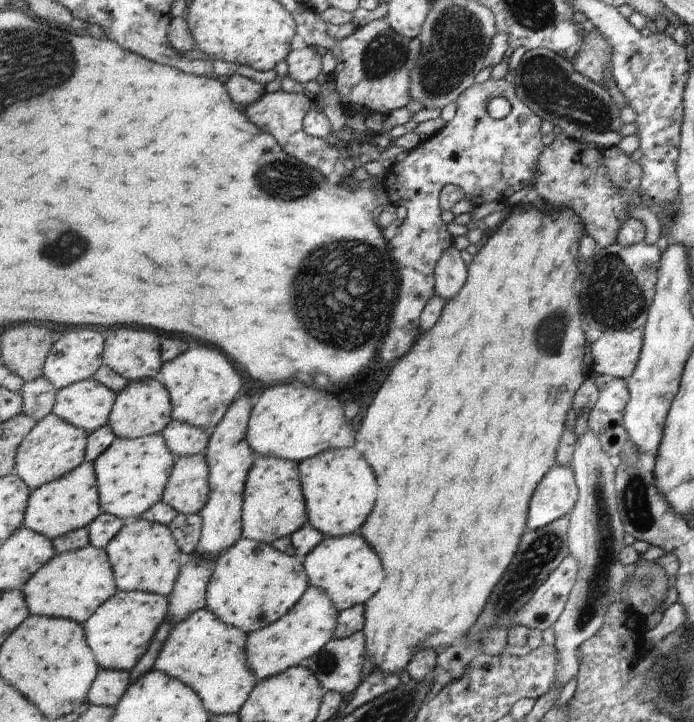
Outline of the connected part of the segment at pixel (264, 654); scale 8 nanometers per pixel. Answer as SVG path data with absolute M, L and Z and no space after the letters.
M309 586L309 590L303 594L303 598L285 614L285 617L261 630L248 634L247 666L261 681L271 678L271 676L277 676L293 666L301 665L302 661L314 657L329 644L330 640L335 639L338 613L339 611L334 602L331 602L327 592L323 592L317 586Z

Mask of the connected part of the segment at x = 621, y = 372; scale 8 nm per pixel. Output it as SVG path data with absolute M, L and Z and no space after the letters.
M609 329L602 332L591 350L594 374L629 380L638 368L643 346L643 330Z

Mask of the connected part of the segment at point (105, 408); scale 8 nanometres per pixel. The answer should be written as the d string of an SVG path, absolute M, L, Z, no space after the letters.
M93 378L58 391L53 413L90 434L110 424L117 397L118 393Z

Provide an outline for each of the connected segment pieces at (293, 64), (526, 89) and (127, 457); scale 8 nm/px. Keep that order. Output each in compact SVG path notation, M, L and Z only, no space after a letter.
M313 47L293 49L286 58L288 76L300 83L317 80L323 70L322 57Z
M539 47L526 51L514 71L513 84L519 100L526 102L543 120L556 125L558 132L605 148L618 146L623 140L618 133L625 125L621 122L621 108L615 104L606 87L579 74L568 58L559 56L551 49Z
M163 433L137 439L117 440L94 462L102 512L124 521L139 519L152 506L163 501L167 483L178 461Z

